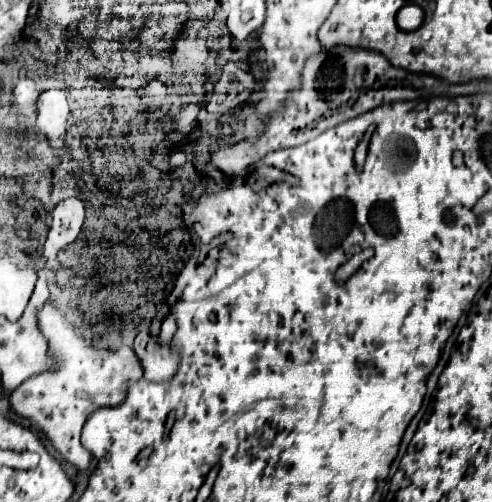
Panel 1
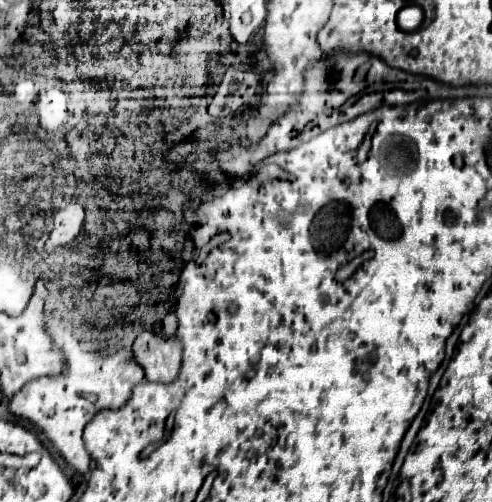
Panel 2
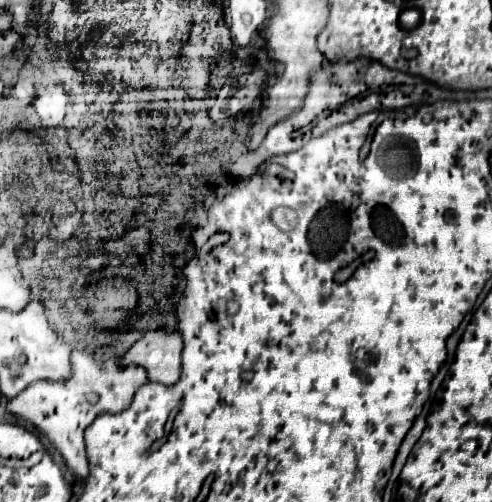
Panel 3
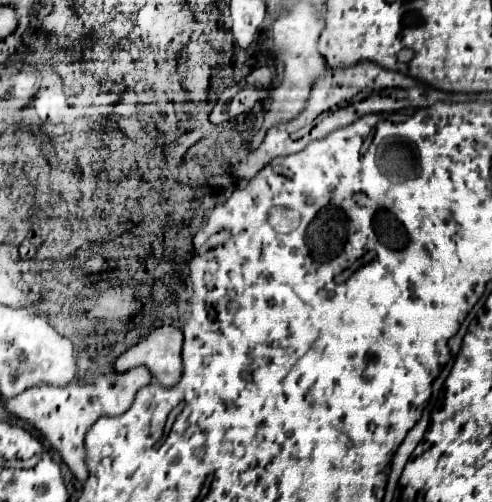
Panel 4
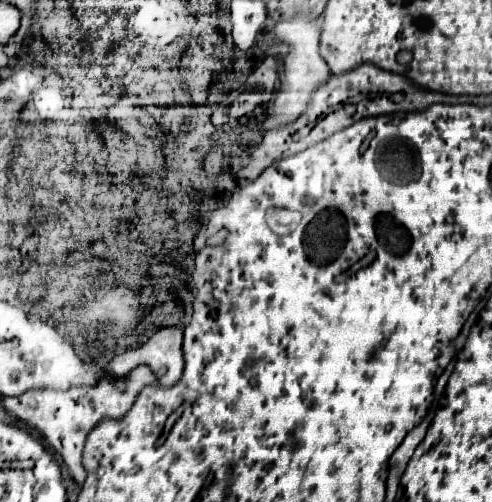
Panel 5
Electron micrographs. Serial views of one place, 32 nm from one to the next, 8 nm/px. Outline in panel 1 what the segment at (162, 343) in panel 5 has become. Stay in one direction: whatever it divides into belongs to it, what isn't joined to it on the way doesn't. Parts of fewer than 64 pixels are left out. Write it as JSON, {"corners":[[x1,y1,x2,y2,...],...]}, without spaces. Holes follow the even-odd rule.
{"corners":[[140,332,134,340,134,352,142,362,144,378,150,382,164,382,172,378,178,368,178,356,170,346,158,346,156,338,148,332]]}

